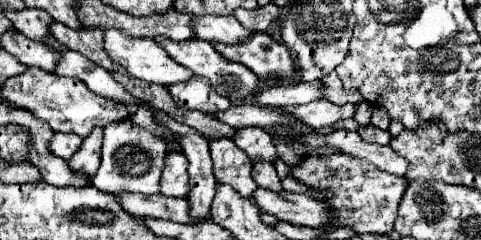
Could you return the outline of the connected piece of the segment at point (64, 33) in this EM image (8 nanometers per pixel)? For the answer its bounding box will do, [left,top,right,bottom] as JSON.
[49,22,119,72]

